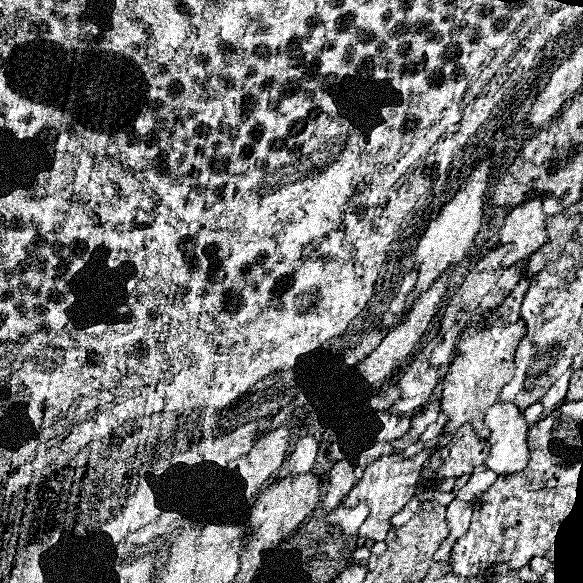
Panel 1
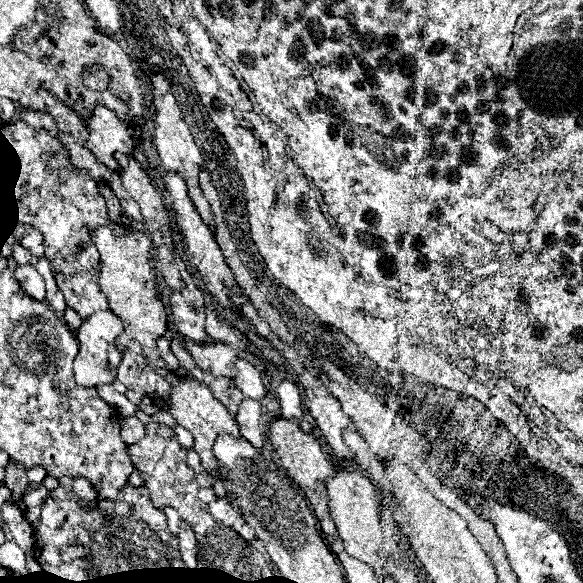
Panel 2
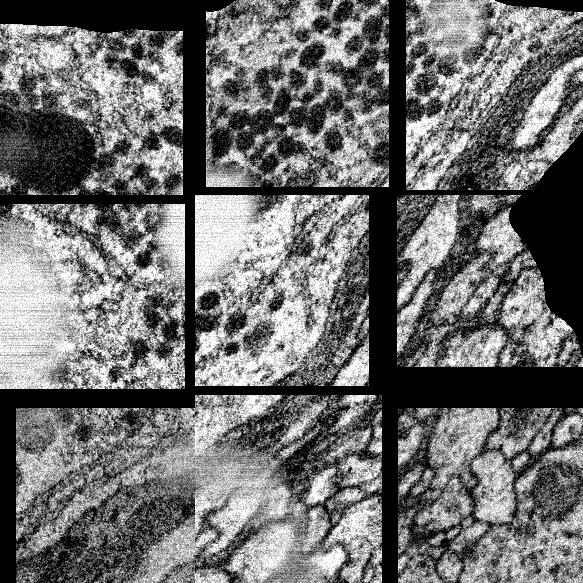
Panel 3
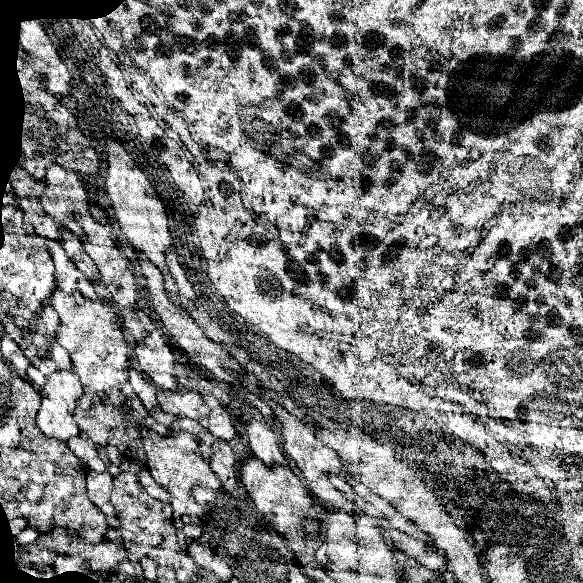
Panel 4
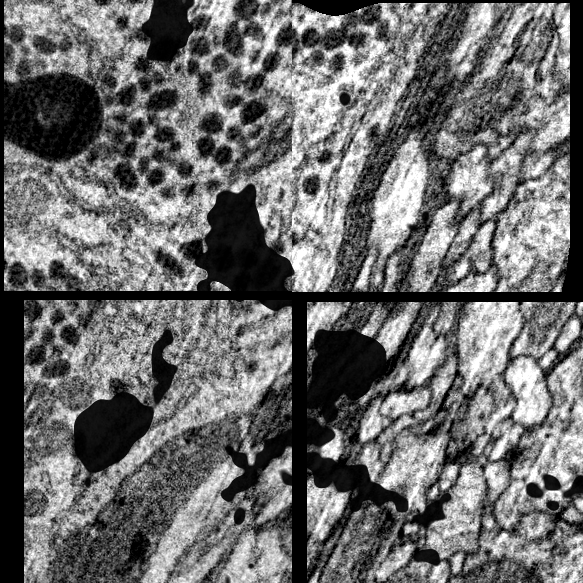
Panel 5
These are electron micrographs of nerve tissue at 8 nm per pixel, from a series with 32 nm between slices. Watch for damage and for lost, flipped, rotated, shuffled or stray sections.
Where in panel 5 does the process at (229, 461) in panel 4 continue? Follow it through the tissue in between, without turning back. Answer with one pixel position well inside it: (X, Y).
(369, 459)

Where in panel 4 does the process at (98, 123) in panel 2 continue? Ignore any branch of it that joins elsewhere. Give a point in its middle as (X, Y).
(63, 194)

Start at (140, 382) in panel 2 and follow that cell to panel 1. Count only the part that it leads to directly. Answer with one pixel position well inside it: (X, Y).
(456, 460)

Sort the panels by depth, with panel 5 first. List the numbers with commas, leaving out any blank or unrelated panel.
5, 4, 1, 3, 2

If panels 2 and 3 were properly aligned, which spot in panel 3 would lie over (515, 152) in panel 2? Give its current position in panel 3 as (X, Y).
(84, 231)

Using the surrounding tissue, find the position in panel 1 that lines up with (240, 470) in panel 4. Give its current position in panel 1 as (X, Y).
(319, 489)

